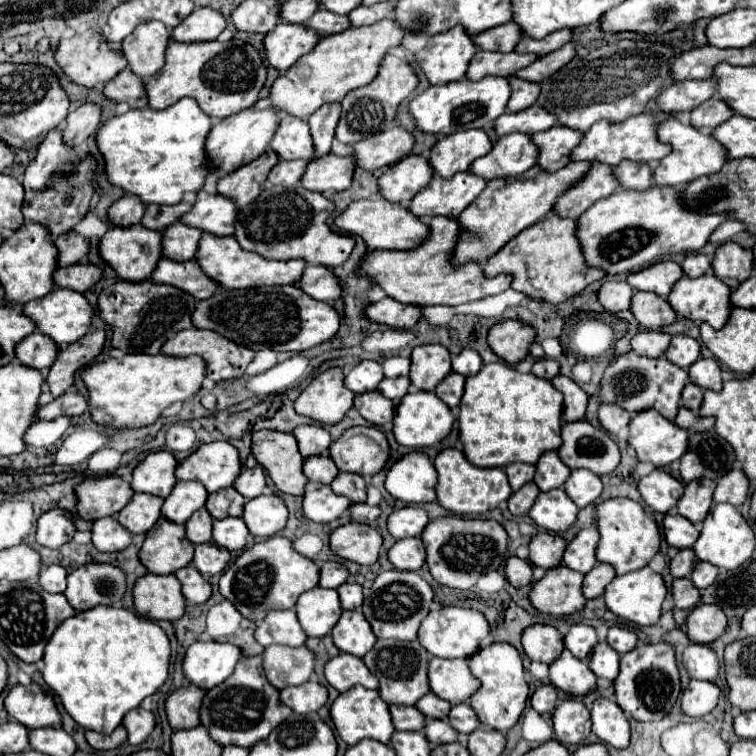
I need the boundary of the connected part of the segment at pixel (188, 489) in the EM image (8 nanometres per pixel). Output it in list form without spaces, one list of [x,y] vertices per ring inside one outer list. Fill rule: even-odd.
[[[178,481],[172,489],[172,493],[164,499],[162,505],[162,517],[166,517],[172,523],[186,523],[190,515],[204,507],[208,493],[204,491],[202,483],[196,481]]]

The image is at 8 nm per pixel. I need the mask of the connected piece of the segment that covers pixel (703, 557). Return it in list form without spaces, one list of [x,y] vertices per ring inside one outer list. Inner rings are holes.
[[[714,503],[708,517],[702,521],[702,531],[694,543],[694,553],[698,561],[712,563],[718,569],[736,569],[740,567],[754,551],[754,533],[748,521],[738,513],[736,507],[728,503]]]

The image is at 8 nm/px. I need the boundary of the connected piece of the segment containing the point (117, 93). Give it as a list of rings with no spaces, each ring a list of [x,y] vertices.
[[[130,69],[120,71],[116,79],[104,85],[104,95],[114,99],[116,103],[126,101],[132,109],[146,109],[148,107],[148,95],[144,89],[144,81],[134,75]]]

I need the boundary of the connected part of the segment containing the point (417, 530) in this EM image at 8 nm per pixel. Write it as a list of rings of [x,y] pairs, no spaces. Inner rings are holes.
[[[402,507],[392,511],[388,517],[388,531],[394,539],[404,539],[404,537],[418,537],[424,527],[428,525],[430,517],[424,509],[420,507]]]

